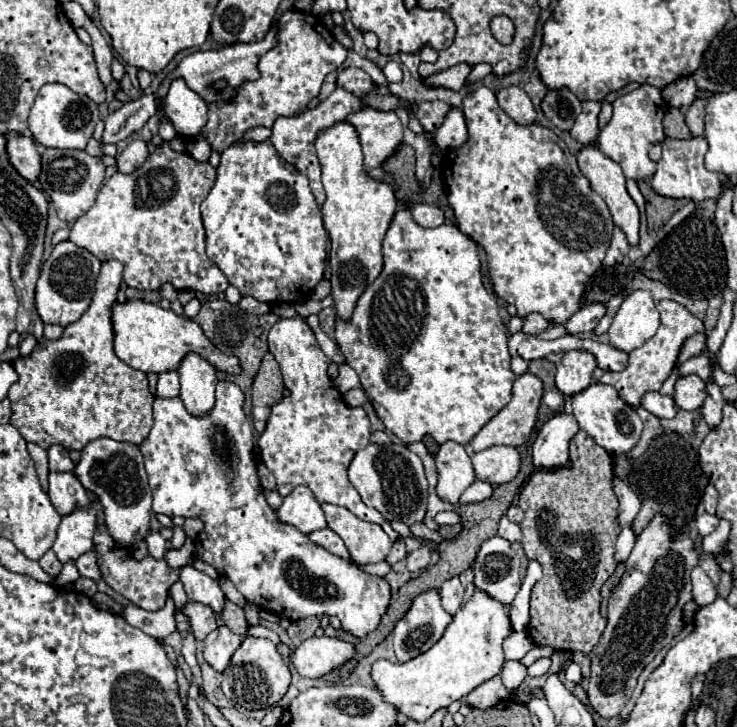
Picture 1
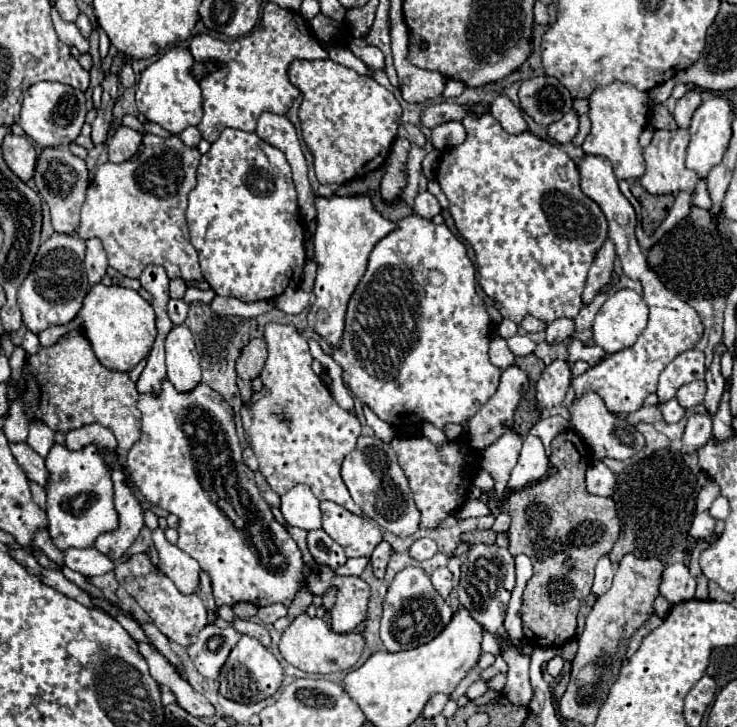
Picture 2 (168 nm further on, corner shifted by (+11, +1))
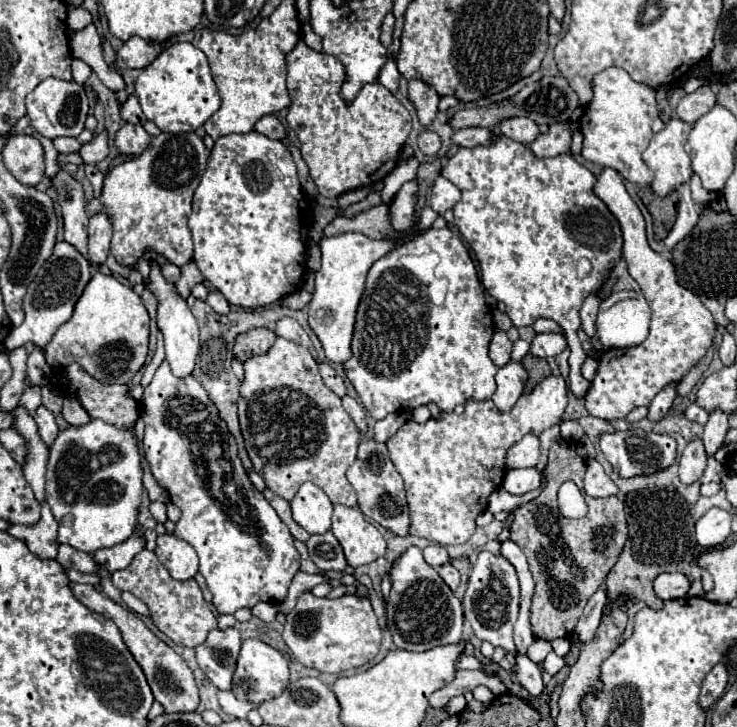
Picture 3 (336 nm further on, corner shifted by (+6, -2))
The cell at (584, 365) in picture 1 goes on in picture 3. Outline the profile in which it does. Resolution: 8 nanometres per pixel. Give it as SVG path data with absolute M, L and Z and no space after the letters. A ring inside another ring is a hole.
M550 375L542 383L538 383L530 393L522 393L516 405L508 413L498 411L492 399L484 399L484 401L470 399L470 403L464 403L462 413L440 411L442 415L440 419L430 417L426 423L406 421L396 431L396 435L386 441L386 447L390 451L390 459L396 471L404 479L406 501L410 509L410 535L424 537L440 545L466 543L476 531L476 517L488 507L490 493L502 485L502 475L506 473L506 465L504 465L506 451L514 443L518 443L518 439L522 439L524 435L528 433L540 435L542 431L556 425L564 415L566 401L568 401L566 395L568 395L566 381L562 377Z

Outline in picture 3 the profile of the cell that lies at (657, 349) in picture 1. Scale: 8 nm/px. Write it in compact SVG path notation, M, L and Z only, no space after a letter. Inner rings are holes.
M606 167L604 173L598 175L594 193L608 205L608 209L620 221L624 235L624 259L628 263L628 271L632 279L640 285L652 309L648 339L636 347L604 351L596 377L584 397L590 415L612 421L626 417L636 407L648 407L666 385L680 383L684 375L706 355L708 347L712 345L716 325L710 311L698 299L698 295L678 285L672 261L664 259L662 255L650 249L646 241L644 217L638 205L628 195L622 177L614 169Z

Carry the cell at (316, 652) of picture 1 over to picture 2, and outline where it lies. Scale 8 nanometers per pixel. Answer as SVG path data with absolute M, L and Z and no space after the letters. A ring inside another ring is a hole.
M307 614L297 616L291 626L283 632L279 642L281 656L295 668L311 674L327 674L327 672L341 672L349 670L363 652L363 638L357 632L349 634L337 634L333 632L325 620L321 618L309 618Z

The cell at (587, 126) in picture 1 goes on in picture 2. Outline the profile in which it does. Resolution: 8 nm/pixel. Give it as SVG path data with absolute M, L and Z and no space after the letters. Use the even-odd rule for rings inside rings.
M571 110L559 122L553 122L549 126L549 136L553 140L557 140L559 144L567 144L575 138L577 130L579 130L579 116L577 116L575 110Z

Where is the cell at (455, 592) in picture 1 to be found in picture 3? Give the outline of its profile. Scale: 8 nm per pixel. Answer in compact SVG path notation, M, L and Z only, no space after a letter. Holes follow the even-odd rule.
M448 563L448 565L438 567L436 571L438 571L438 575L446 581L446 585L448 585L452 591L456 591L456 587L458 587L458 583L460 583L460 573L456 571L456 567L452 567L452 565Z

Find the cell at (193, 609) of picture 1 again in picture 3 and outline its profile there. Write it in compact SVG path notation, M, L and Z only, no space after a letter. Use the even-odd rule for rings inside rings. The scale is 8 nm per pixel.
M142 549L126 569L112 573L112 583L118 589L130 591L140 601L144 601L150 611L152 623L176 645L196 647L206 641L212 629L216 629L216 615L212 613L210 605L204 601L198 583L194 579L176 581L174 577L170 577L170 573L164 569L164 565L160 563L154 551Z

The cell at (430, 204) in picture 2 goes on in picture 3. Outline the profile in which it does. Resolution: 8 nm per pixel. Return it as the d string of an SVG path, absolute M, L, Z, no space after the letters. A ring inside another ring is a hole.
M438 175L438 179L434 181L434 187L432 187L432 197L430 197L430 207L436 211L436 213L444 213L446 209L452 209L458 199L462 197L460 189L450 183L446 177Z

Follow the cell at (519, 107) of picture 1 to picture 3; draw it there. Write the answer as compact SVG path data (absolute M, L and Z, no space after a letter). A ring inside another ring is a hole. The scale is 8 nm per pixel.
M514 117L514 119L504 119L500 125L498 125L498 131L518 143L524 143L524 145L530 145L538 135L538 125L532 121L532 119L526 119L526 117Z

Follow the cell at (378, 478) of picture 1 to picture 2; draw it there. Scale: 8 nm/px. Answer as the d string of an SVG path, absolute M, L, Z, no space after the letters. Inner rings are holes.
M359 436L355 450L347 454L341 464L341 476L355 504L361 506L365 518L375 520L379 526L397 536L411 536L419 528L421 514L413 504L413 492L409 488L409 480L403 468L399 466L397 454L393 452L391 444L379 438Z

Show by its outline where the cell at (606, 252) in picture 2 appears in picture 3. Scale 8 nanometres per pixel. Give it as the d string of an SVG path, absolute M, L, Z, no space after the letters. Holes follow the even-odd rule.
M590 295L582 309L580 309L580 317L582 317L582 329L588 337L594 337L596 335L596 315L598 315L598 305L600 305L600 299L598 295Z

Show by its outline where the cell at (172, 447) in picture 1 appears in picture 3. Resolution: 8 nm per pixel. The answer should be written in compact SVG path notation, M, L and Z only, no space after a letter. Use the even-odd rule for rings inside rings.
M166 361L160 363L152 383L144 389L140 401L140 415L146 423L144 455L162 489L168 491L172 503L182 511L174 527L174 535L188 541L198 553L198 571L204 575L212 591L218 613L234 613L240 607L254 607L258 601L280 603L286 599L288 585L300 569L300 553L294 547L294 537L280 521L272 505L258 493L236 451L236 441L220 419L214 403L208 399L204 387L192 377L176 377Z

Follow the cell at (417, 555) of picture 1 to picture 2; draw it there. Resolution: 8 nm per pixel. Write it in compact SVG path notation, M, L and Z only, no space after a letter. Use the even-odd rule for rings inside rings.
M419 538L419 540L415 540L413 546L409 548L411 558L415 558L415 560L419 560L419 562L431 558L435 552L437 552L437 544L435 544L431 538Z

